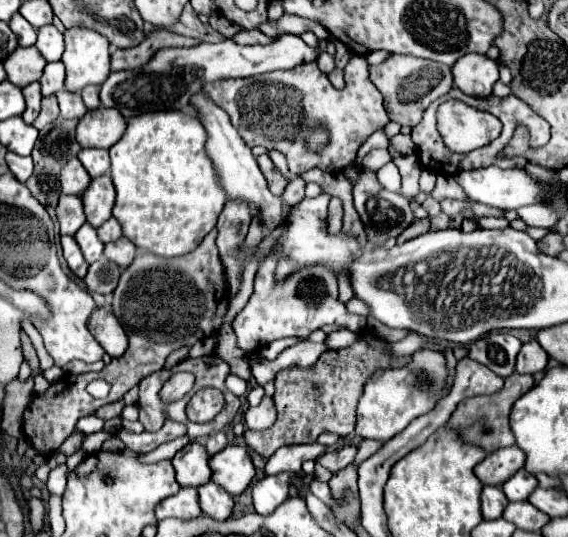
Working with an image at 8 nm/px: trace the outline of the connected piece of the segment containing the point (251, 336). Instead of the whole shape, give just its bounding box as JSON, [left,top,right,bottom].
[233,255,367,353]

